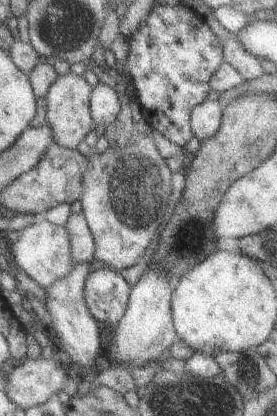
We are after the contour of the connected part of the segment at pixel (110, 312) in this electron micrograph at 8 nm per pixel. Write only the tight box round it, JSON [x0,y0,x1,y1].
[83,265,129,326]

